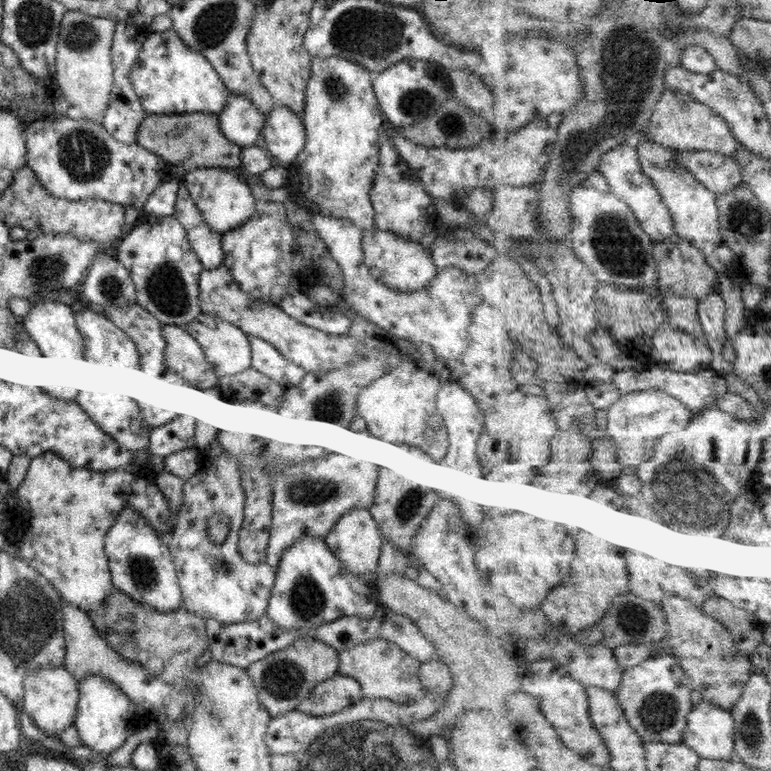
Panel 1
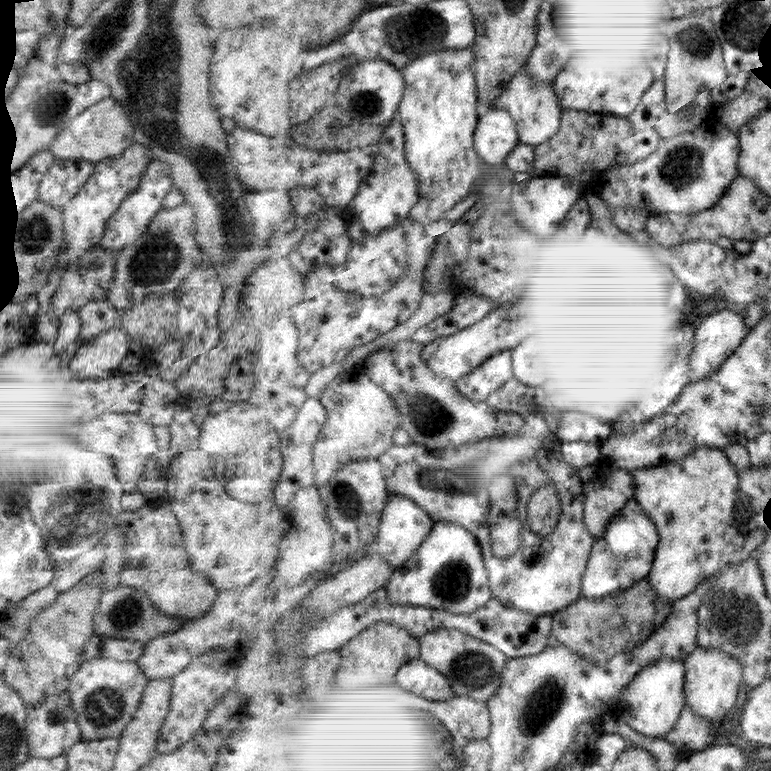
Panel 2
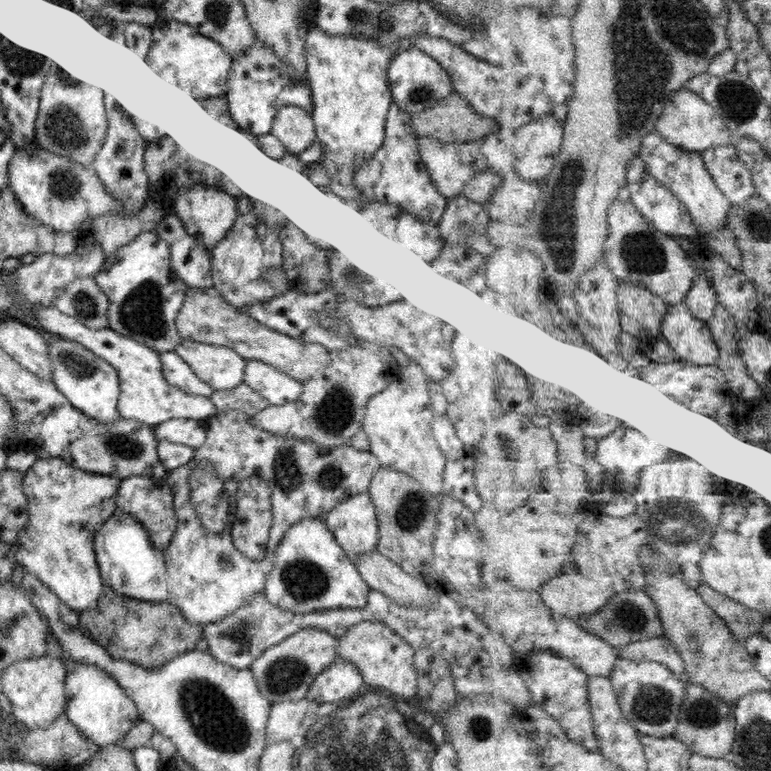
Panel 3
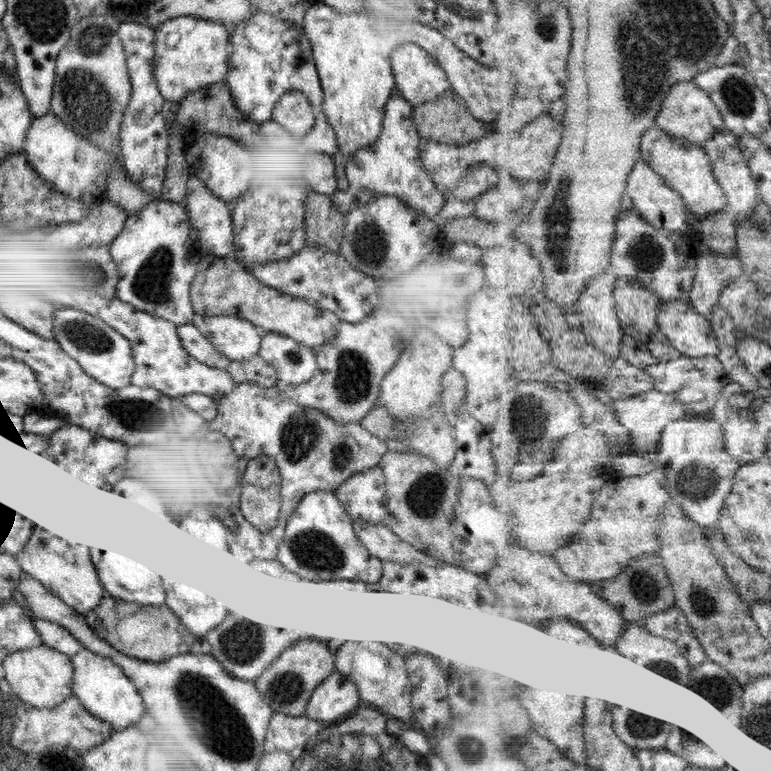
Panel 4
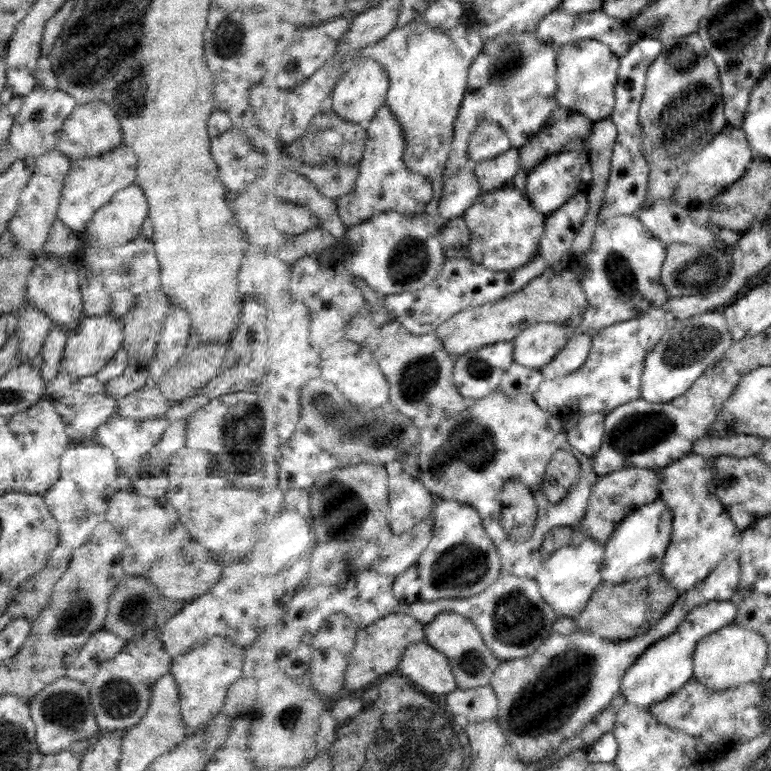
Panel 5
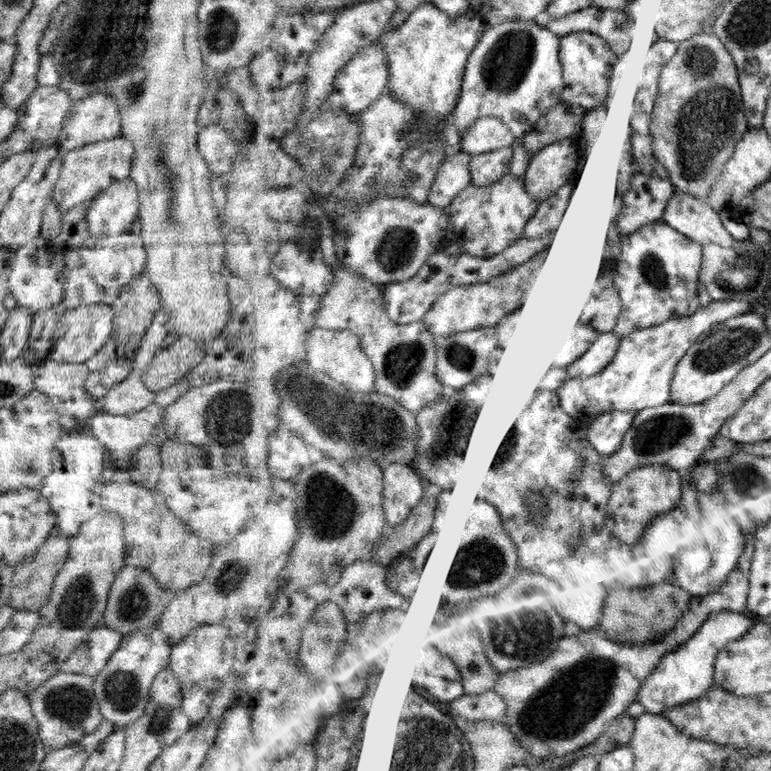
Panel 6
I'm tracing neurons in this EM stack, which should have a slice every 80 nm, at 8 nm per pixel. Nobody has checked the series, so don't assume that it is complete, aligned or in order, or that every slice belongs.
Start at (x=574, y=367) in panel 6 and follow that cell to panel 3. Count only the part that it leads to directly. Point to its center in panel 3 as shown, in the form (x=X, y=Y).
(x=178, y=374)

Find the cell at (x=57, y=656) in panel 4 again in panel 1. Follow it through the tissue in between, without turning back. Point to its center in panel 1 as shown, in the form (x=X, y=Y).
(x=50, y=696)

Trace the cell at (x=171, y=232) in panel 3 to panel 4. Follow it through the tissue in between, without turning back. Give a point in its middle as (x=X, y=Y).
(x=212, y=220)

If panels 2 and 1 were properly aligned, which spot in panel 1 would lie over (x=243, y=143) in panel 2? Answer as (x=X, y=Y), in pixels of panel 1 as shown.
(x=538, y=137)

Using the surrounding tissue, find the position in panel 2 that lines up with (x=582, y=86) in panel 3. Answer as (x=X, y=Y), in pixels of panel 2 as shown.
(x=206, y=97)

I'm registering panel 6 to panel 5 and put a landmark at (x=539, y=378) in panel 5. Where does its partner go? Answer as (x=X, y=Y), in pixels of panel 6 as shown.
(x=566, y=381)

